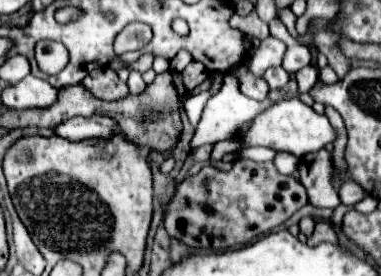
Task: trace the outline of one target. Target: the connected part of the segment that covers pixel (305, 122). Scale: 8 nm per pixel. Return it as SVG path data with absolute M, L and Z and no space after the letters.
M291 98L291 100L275 102L267 110L263 110L263 114L255 116L247 136L223 140L217 146L213 146L209 162L215 164L223 156L227 156L239 148L245 148L245 146L265 146L265 148L273 148L277 152L289 152L297 158L303 158L305 154L313 154L313 152L325 148L327 144L333 144L335 140L337 140L337 130L331 126L331 122L325 114L317 114L311 106L303 104L299 98Z

